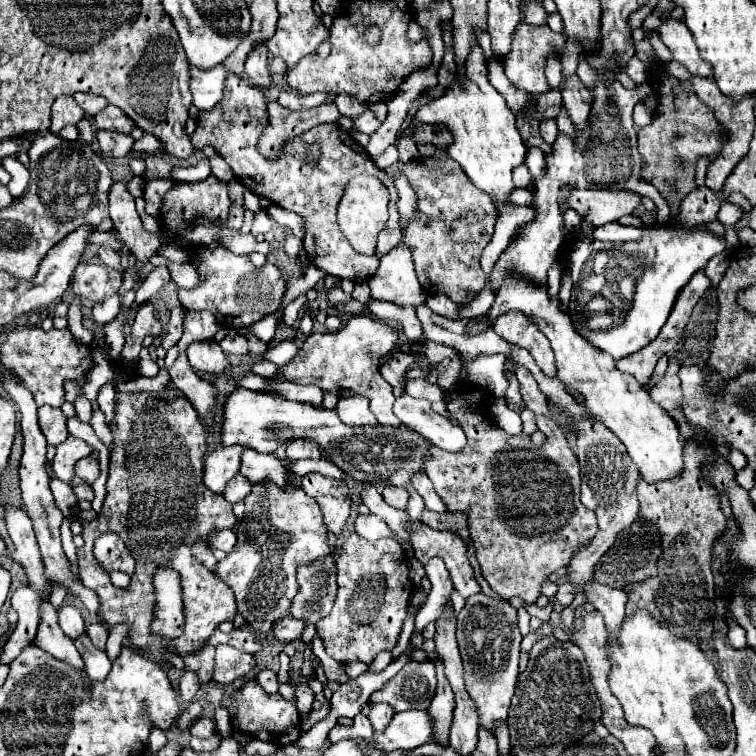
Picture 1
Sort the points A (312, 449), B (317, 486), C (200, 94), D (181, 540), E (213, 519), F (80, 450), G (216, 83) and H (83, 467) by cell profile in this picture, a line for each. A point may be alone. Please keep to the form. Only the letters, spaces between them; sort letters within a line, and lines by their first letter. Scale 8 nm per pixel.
A
B
C G
D E
F
H

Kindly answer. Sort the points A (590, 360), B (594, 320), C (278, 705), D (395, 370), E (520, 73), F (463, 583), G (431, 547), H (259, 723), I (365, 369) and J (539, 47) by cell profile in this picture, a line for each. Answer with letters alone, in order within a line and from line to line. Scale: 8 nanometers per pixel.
A
B
C H
D
E J
F G
I

